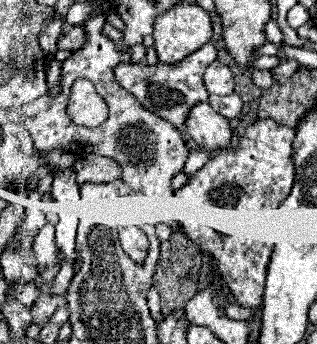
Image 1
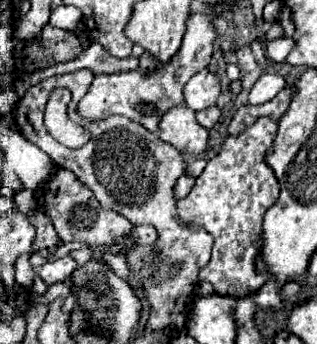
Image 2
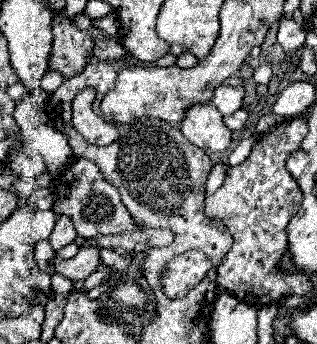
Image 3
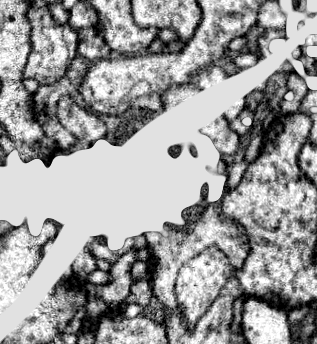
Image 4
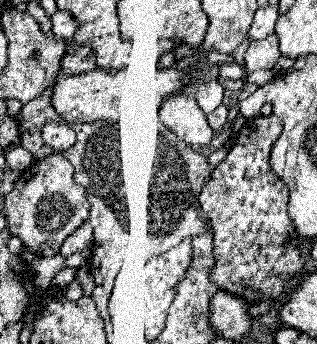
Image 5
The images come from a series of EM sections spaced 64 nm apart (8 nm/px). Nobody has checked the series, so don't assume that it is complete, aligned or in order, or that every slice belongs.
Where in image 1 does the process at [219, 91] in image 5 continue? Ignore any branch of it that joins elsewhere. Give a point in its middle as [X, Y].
[219, 80]

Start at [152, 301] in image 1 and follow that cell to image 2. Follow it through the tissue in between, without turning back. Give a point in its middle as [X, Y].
[119, 263]

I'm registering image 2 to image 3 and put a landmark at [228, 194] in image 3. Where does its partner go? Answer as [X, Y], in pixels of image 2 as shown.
[205, 191]

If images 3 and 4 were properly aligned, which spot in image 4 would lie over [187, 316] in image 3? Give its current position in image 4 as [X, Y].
[214, 323]

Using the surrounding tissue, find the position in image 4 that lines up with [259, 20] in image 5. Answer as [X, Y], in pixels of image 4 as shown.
[266, 10]

